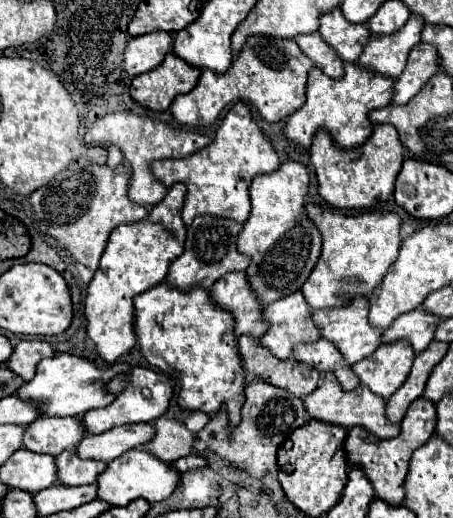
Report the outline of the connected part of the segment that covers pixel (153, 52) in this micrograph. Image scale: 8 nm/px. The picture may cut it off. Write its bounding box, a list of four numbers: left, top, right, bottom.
[124,31,172,77]

